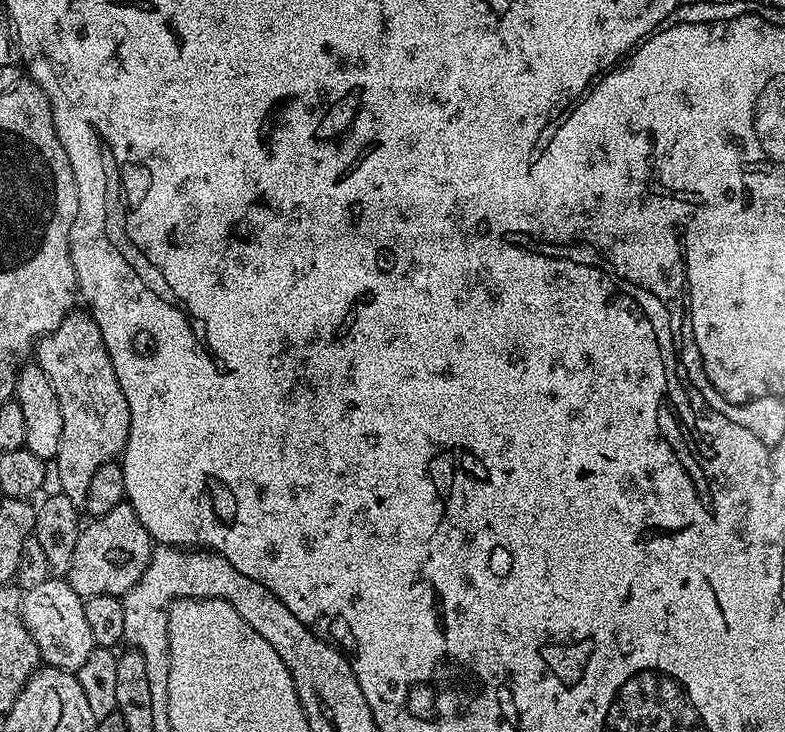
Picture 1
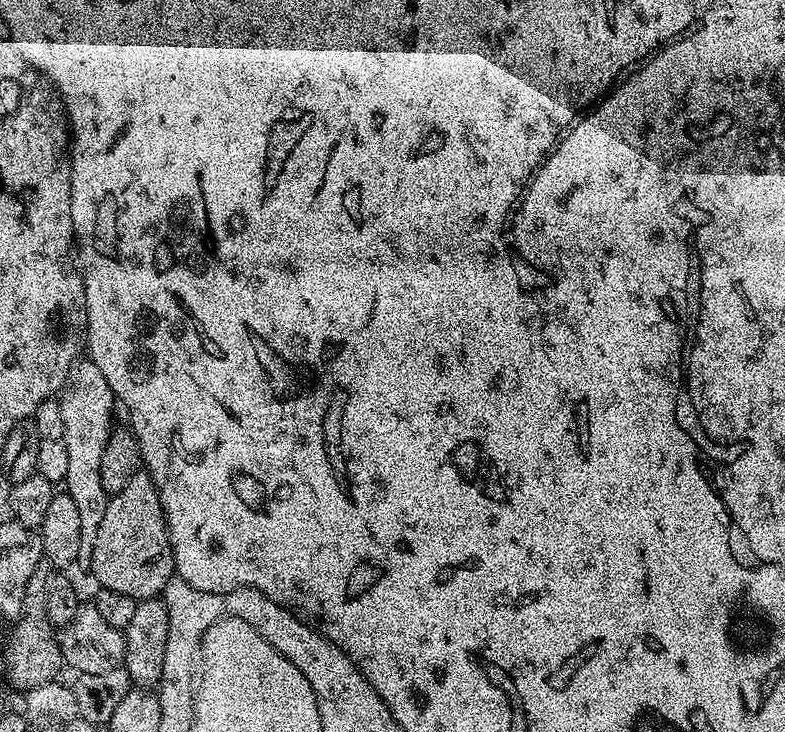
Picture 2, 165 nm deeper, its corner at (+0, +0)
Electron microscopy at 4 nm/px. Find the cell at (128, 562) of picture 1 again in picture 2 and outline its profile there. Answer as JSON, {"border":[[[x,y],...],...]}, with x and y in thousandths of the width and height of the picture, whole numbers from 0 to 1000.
{"border":[[[187,643],[173,645],[171,653],[161,658],[158,668],[141,673],[135,691],[135,704],[130,708],[130,719],[125,719],[125,730],[120,735],[120,757],[115,775],[122,786],[124,799],[127,803],[161,811],[175,822],[200,818],[208,810],[209,802],[224,787],[222,751],[217,746],[217,730],[211,719],[206,686],[201,680],[199,660],[194,657]]]}

